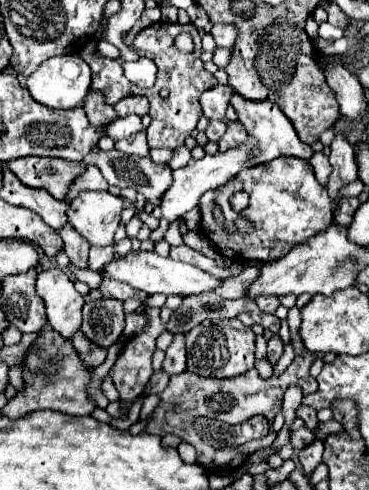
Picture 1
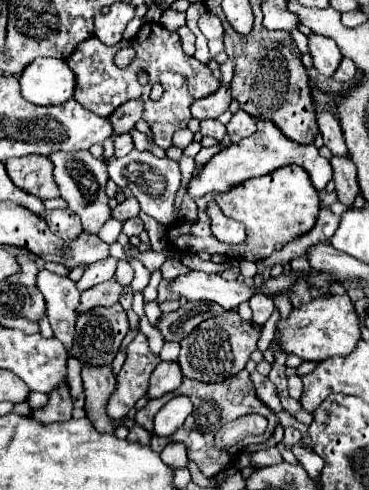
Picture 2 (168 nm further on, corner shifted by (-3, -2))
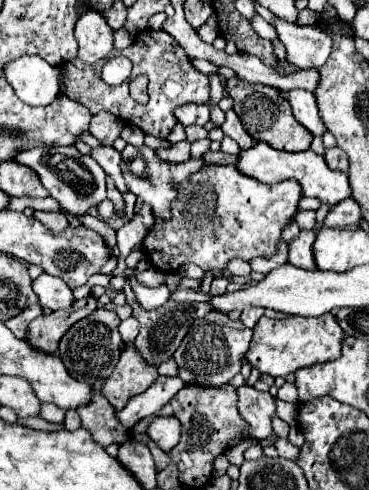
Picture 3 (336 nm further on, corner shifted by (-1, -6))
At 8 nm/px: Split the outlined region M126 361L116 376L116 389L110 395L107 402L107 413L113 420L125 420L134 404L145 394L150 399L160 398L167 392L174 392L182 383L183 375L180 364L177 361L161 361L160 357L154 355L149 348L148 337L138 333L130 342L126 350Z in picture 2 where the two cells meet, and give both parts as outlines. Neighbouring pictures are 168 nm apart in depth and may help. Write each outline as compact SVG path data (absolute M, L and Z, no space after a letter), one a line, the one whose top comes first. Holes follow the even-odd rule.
M138 333L126 350L126 361L116 376L116 389L107 402L107 413L113 420L125 420L134 404L148 392L152 372L161 362L149 348L148 337Z
M161 361L152 372L147 396L150 399L160 398L167 392L174 392L182 383L183 375L177 361Z

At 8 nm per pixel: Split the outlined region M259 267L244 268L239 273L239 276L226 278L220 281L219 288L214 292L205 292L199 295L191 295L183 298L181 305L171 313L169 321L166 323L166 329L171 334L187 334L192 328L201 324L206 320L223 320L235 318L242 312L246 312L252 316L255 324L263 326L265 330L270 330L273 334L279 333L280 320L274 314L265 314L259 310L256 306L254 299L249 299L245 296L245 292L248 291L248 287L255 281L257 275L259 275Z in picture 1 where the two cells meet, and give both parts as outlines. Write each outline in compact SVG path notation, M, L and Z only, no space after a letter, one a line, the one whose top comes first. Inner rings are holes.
M259 267L244 268L244 270L239 273L239 276L226 278L220 281L219 288L214 290L214 292L226 299L243 298L245 292L248 291L248 287L255 281L259 273Z
M205 292L183 298L181 305L171 313L166 329L171 334L187 334L192 328L206 320L235 318L242 312L252 316L255 324L263 326L273 334L279 333L280 320L274 314L265 314L256 306L254 299L244 296L238 299L226 299L216 292Z

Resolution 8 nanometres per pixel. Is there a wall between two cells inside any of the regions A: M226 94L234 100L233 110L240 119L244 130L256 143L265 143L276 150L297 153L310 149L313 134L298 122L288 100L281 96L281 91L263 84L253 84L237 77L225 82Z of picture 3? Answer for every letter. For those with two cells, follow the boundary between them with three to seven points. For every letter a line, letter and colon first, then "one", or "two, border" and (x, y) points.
A: one

